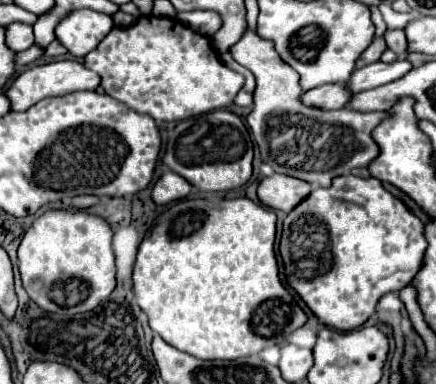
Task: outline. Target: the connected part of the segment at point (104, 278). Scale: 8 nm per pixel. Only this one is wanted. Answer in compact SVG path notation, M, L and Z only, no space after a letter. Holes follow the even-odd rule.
M46 211L26 231L18 247L18 267L26 293L40 309L54 313L66 321L74 319L76 315L88 313L104 303L116 287L112 229L102 217L90 215L86 211ZM68 279L78 279L80 291L86 289L86 293L74 307L62 307L50 299L52 287Z

